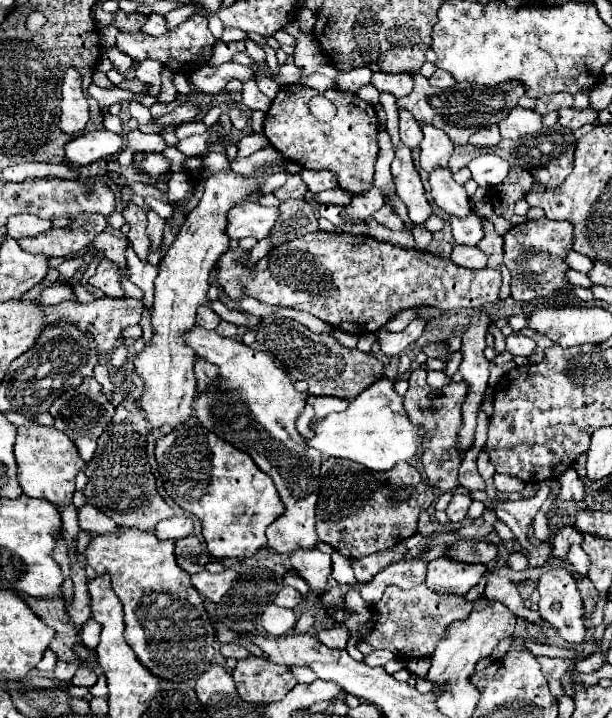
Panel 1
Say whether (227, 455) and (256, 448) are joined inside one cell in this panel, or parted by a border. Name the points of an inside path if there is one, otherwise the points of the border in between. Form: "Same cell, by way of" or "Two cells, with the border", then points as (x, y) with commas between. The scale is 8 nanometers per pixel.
Two cells, with the border (213, 432), (225, 442), (229, 442), (235, 448), (243, 450), (244, 453), (251, 456), (255, 464), (265, 474), (268, 474)

